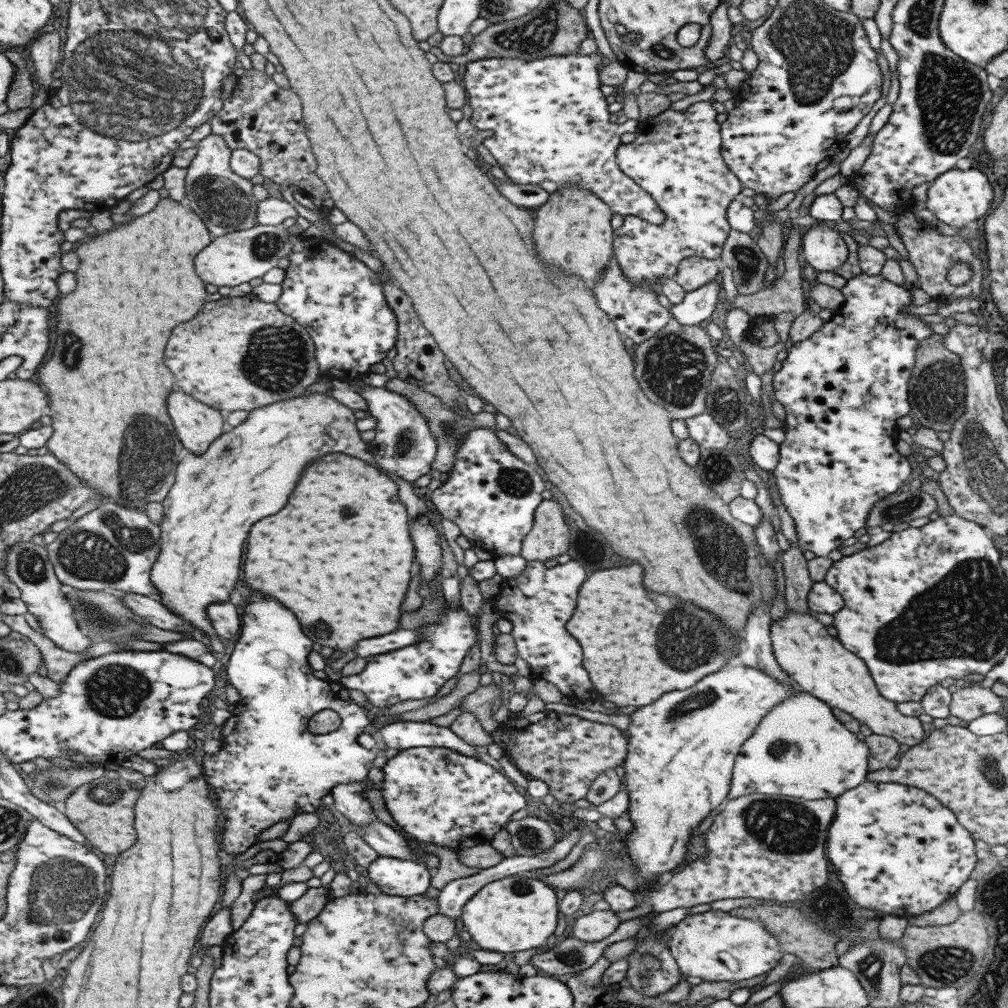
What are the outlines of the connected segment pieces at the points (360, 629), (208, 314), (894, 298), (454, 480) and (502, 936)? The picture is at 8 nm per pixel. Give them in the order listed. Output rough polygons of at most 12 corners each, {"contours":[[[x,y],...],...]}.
{"contours":[[[343,454],[249,528],[249,590],[345,650],[397,628],[397,485]],[[250,292],[179,324],[167,364],[218,410],[301,396],[307,331]],[[853,276],[773,374],[771,471],[826,557],[906,490],[909,291]],[[469,429],[426,500],[472,547],[519,555],[543,480]],[[509,875],[461,907],[483,950],[545,942],[557,896],[539,879]]]}

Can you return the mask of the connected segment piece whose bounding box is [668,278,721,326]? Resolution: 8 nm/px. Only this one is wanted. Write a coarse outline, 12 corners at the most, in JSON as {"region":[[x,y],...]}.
{"region":[[720,278],[684,294],[670,305],[672,320],[681,325],[709,321]]}

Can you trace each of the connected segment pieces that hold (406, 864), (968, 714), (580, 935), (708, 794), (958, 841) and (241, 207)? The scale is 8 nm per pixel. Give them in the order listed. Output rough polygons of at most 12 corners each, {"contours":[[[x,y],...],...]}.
{"contours":[[[377,857],[367,878],[387,896],[419,896],[431,872],[397,857]],[[979,684],[950,694],[951,716],[969,722],[997,712],[1001,697]],[[610,909],[574,917],[571,937],[595,942],[619,924]],[[732,665],[629,715],[625,846],[685,860],[739,748],[797,690]],[[925,791],[833,798],[826,859],[862,909],[921,916],[977,865]],[[210,133],[184,172],[213,238],[255,226],[252,184]]]}

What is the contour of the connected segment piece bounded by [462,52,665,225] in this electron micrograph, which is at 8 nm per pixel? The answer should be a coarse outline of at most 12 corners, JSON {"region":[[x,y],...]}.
{"region":[[602,56],[485,57],[463,72],[513,184],[576,184],[660,225],[619,171]]}

